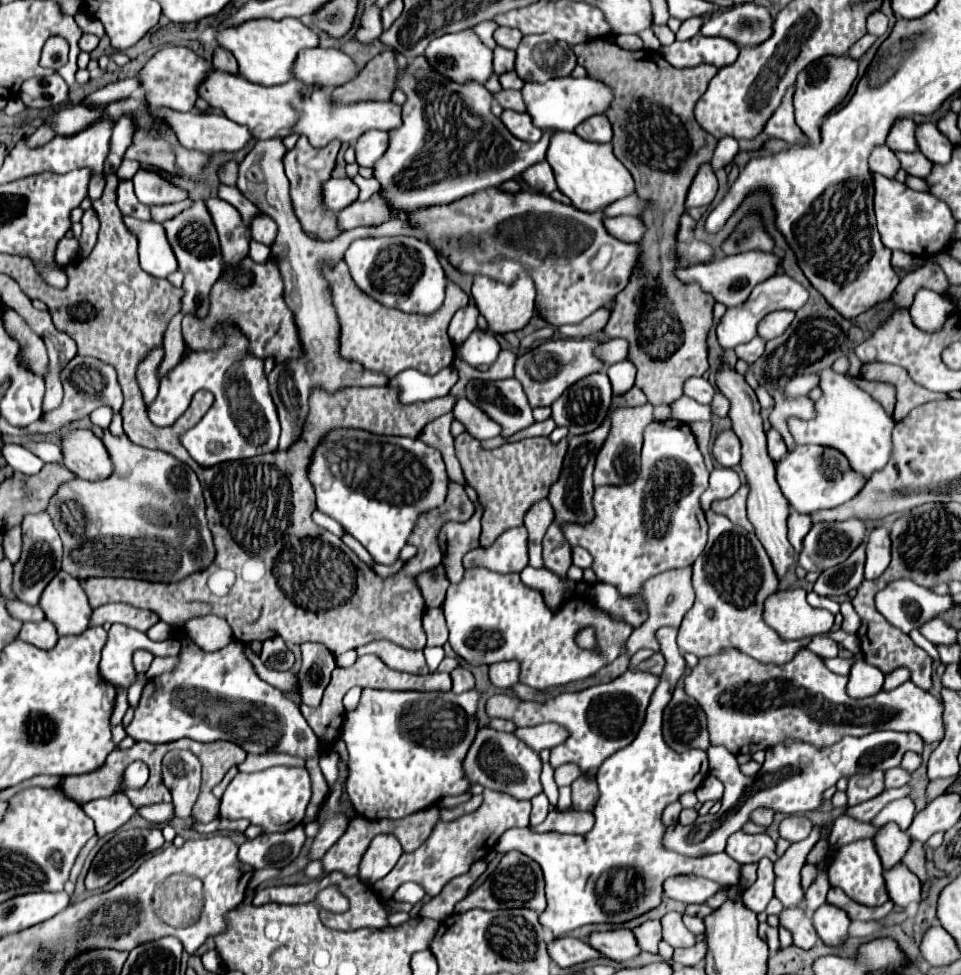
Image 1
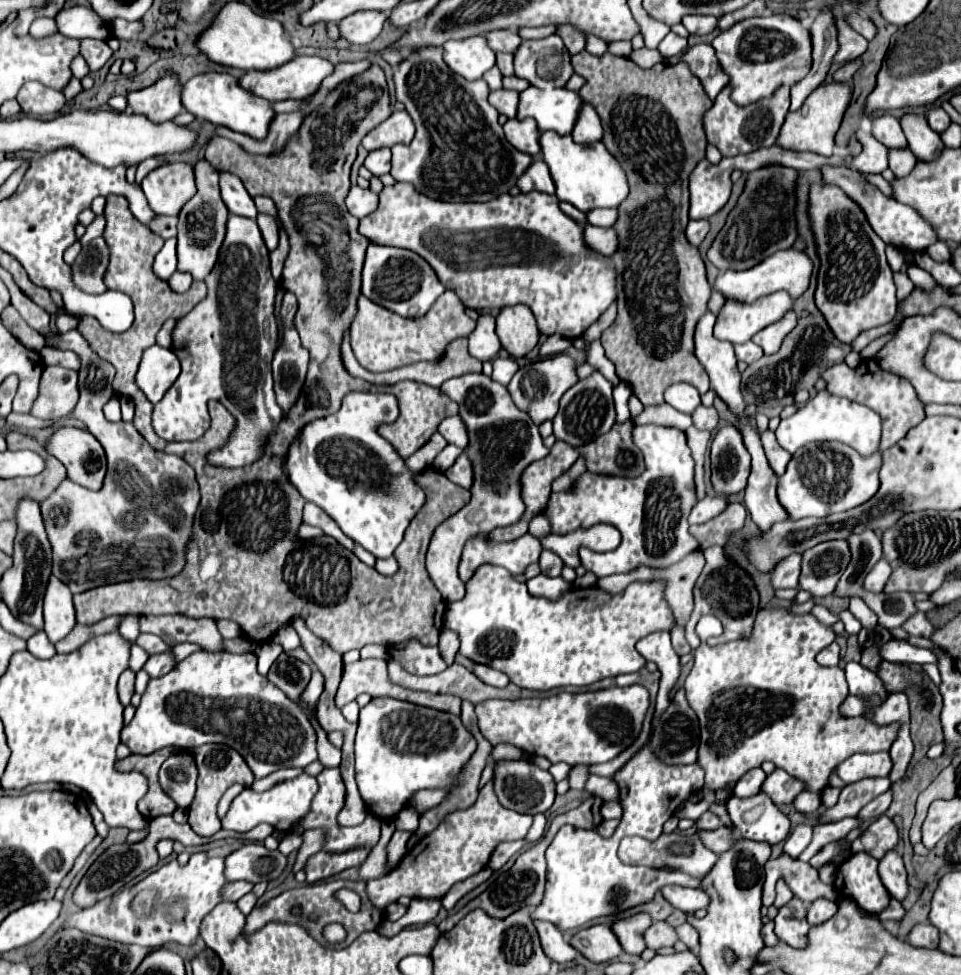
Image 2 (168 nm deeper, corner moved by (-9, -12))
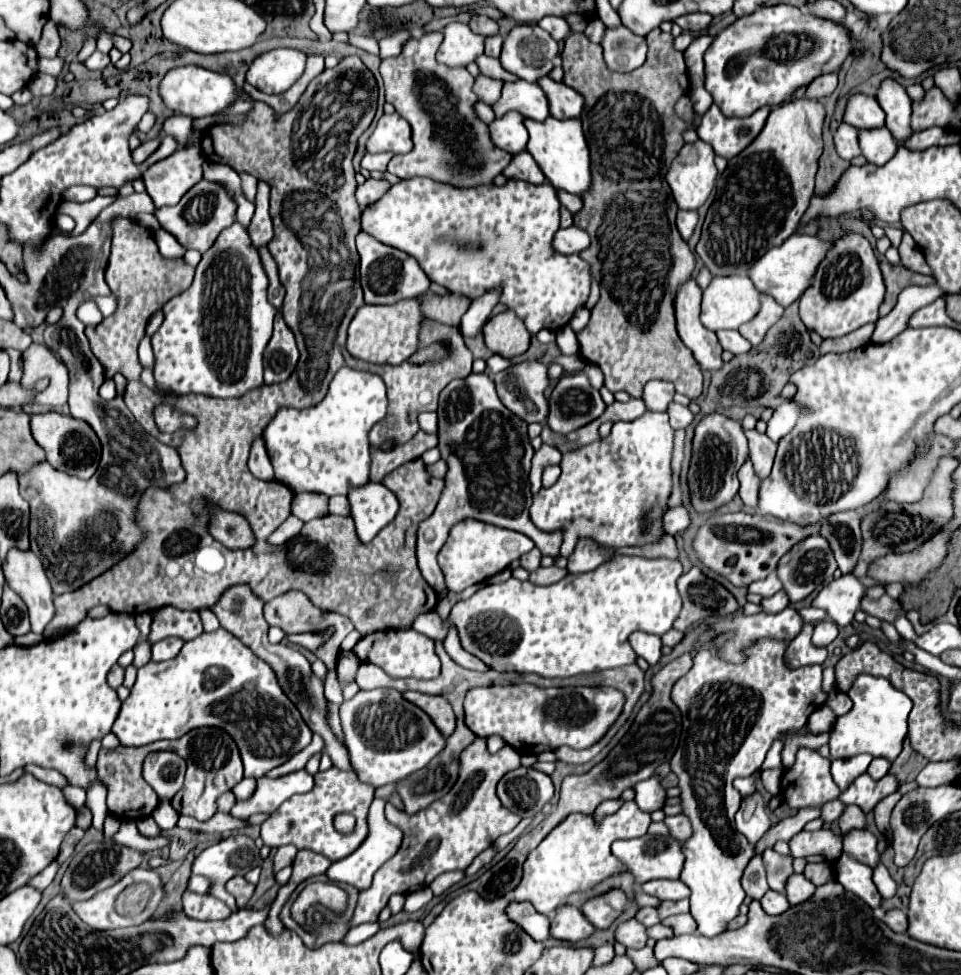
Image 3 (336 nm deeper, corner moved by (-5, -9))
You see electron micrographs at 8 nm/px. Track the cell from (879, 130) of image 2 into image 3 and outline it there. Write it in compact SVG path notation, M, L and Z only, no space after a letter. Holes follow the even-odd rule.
M855 93L847 101L843 121L851 123L857 129L873 129L885 125L885 113L875 97Z

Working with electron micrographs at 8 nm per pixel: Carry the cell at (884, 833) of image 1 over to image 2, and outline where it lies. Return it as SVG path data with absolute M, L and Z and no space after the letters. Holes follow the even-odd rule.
M881 816L877 822L873 822L861 838L857 838L853 844L851 844L851 850L853 852L867 852L871 854L873 858L883 858L883 854L895 850L899 844L899 830L897 826L893 824L891 818L887 816Z

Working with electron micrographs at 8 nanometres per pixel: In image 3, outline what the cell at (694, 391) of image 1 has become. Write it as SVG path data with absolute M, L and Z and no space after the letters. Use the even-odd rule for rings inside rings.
M649 381L643 387L641 401L649 411L665 411L673 399L673 385L667 381Z

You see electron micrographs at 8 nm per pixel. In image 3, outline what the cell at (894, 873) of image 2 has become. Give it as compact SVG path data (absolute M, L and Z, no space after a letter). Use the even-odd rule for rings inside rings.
M849 831L843 833L843 853L851 855L859 863L865 863L869 867L875 867L877 861L881 859L881 853L875 849L877 839L869 831Z

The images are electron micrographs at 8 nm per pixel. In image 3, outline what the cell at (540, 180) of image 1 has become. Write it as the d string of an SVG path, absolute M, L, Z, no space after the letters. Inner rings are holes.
M521 151L521 153L513 155L511 165L507 165L503 169L503 175L507 179L523 179L523 181L533 183L533 185L545 183L545 175L541 173L539 165L535 163L535 159L527 151Z

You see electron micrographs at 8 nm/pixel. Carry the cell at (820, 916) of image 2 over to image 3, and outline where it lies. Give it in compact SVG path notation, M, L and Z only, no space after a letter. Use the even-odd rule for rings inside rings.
M793 873L785 883L785 895L791 905L811 899L813 891L815 891L815 885L811 881L807 881L801 873Z

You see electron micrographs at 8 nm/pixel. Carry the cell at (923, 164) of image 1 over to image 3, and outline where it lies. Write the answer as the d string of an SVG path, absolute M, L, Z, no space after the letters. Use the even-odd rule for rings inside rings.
M877 127L873 131L863 129L857 131L859 131L859 147L869 163L883 165L887 163L887 159L891 159L891 155L895 155L897 141L891 135L891 131L887 131L887 127Z

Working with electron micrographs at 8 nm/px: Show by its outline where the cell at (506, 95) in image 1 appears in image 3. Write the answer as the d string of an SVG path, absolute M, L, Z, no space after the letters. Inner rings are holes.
M477 75L475 77L475 83L473 83L475 95L483 103L487 103L487 105L493 105L499 99L501 87L503 87L503 81L499 81L499 79L487 79L485 75Z

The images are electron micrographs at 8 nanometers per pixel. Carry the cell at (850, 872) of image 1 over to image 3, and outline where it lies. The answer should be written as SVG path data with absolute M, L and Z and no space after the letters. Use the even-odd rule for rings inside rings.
M841 855L835 861L835 879L851 893L855 893L857 897L861 897L871 909L879 907L881 903L881 895L871 879L873 871L871 867L857 863L855 859L851 859L849 855Z

